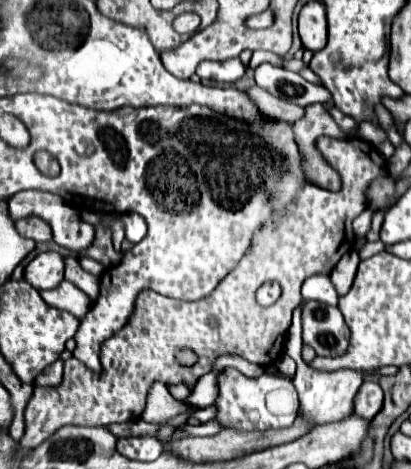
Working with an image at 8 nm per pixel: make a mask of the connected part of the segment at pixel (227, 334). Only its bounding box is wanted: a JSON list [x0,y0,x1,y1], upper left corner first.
[20,136,388,448]

